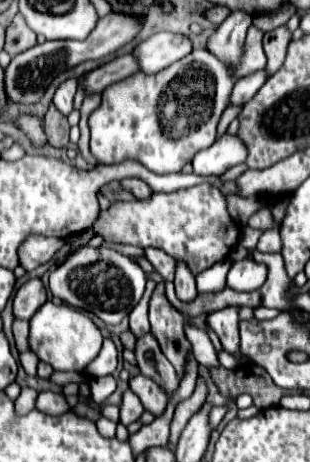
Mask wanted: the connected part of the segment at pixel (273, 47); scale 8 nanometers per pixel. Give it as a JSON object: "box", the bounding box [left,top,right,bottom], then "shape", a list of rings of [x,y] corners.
{"box":[264,25,292,73],"shape":[[[286,25],[276,27],[274,31],[264,35],[264,51],[268,57],[268,63],[266,63],[268,73],[274,73],[282,67],[282,63],[286,59],[286,47],[290,41],[292,41],[292,33],[288,31]]]}

